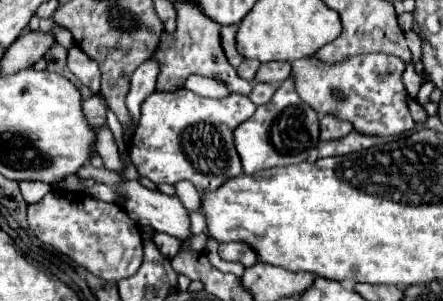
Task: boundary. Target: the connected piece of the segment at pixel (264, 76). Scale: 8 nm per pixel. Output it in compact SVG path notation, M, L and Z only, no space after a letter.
M272 61L272 63L262 63L258 73L256 73L256 81L258 83L282 83L284 79L288 79L288 69L290 69L290 63L280 63L280 61Z

